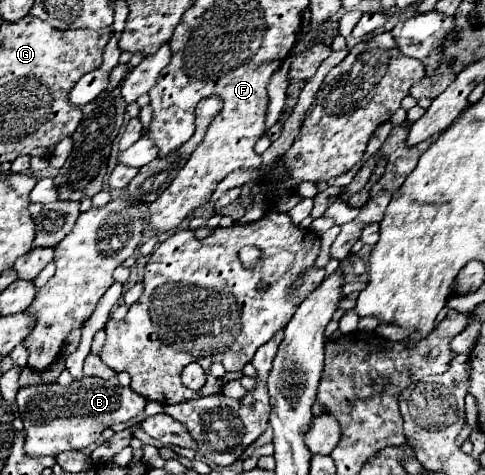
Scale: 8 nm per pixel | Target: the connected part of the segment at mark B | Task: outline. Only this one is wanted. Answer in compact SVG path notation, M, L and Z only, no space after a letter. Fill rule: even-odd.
M82 378L80 382L72 382L72 386L60 394L66 402L62 406L50 404L54 400L54 384L34 384L20 388L16 400L20 418L24 422L24 452L26 456L56 456L66 450L78 450L90 446L98 440L104 428L112 428L118 422L128 422L138 416L146 400L136 394L132 388L124 388L116 384L116 380L100 380L100 378Z

